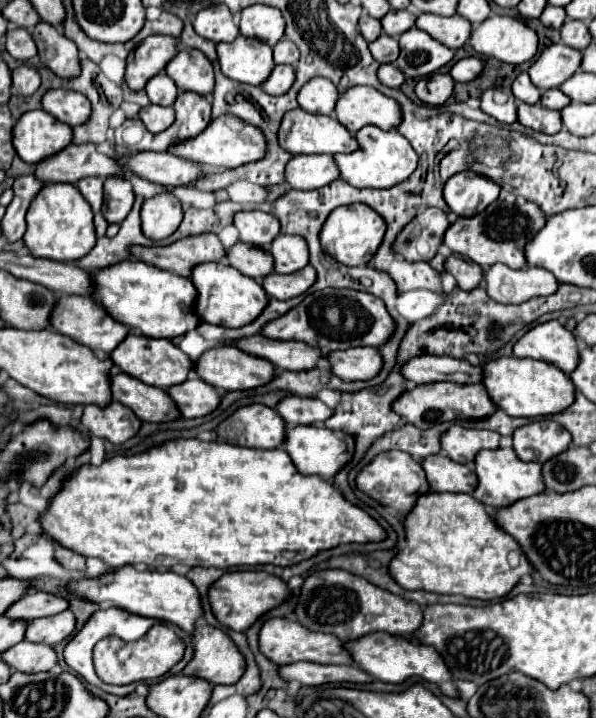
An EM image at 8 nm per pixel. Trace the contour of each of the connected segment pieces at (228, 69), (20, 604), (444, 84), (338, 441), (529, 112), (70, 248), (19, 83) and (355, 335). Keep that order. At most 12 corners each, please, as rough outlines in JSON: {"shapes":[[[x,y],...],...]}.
{"shapes":[[[245,35],[217,43],[225,77],[261,85],[275,67],[271,47]],[[27,593],[3,615],[33,621],[67,609],[67,599]],[[433,73],[415,85],[415,95],[433,107],[443,105],[455,81]],[[317,425],[285,427],[283,449],[303,475],[333,477],[353,437]],[[543,105],[517,107],[517,121],[533,131],[559,133],[557,111]],[[73,183],[43,185],[23,241],[75,261],[95,245],[93,211]],[[13,69],[13,89],[33,95],[41,85],[37,69]],[[323,289],[265,325],[323,351],[383,345],[395,329],[365,291]]]}

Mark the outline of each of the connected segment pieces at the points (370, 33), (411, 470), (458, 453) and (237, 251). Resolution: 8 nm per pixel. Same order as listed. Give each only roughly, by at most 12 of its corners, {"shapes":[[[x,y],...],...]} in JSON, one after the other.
{"shapes":[[[361,15],[359,31],[365,41],[381,35],[381,23],[369,15]],[[383,451],[357,489],[405,515],[429,491],[419,461]],[[451,425],[439,437],[441,451],[469,463],[479,449],[499,447],[493,431]],[[243,241],[229,247],[231,267],[257,281],[273,271],[265,249]]]}

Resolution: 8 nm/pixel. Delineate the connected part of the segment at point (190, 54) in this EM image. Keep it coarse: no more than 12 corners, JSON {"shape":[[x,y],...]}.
{"shape":[[179,47],[165,73],[181,91],[213,91],[213,65]]}

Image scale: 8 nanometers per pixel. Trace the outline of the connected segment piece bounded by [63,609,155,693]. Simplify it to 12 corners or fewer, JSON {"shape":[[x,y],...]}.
{"shape":[[99,609],[67,641],[65,663],[85,681],[111,693],[95,673],[93,647],[115,635],[143,637],[153,619]]}

